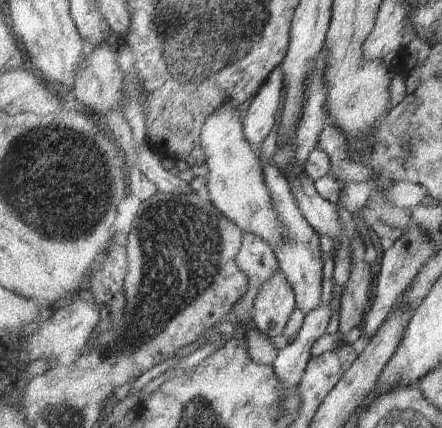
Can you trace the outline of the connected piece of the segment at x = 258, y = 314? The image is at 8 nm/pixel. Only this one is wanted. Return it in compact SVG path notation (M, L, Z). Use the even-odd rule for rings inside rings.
M280 269L267 280L254 301L255 325L269 339L282 336L291 314L297 308L291 282Z

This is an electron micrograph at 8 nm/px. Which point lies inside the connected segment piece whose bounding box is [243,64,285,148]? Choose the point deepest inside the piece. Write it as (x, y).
(260, 119)

